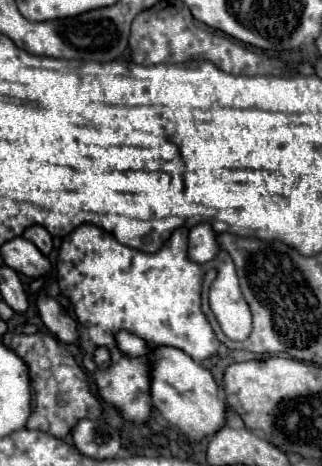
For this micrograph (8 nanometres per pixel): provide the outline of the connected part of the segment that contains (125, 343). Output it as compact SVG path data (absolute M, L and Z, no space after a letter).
M120 332L116 334L116 340L118 340L118 346L120 350L126 354L126 356L144 356L148 352L146 348L146 342L130 332Z

